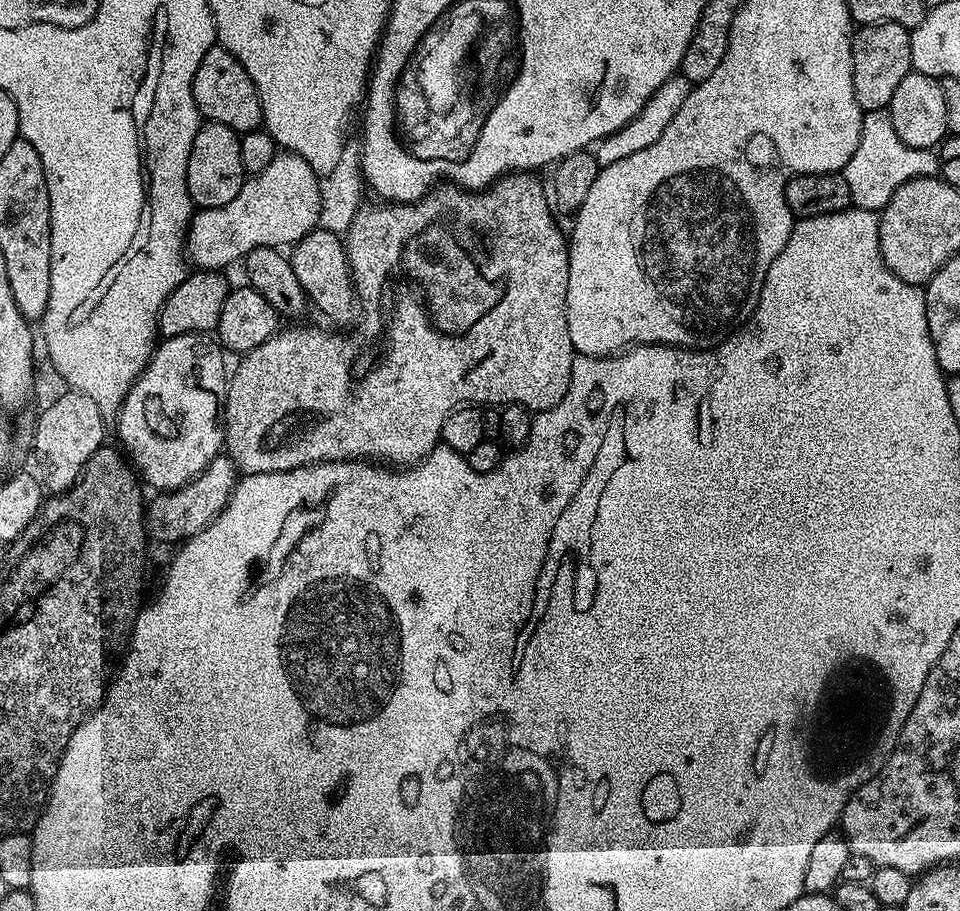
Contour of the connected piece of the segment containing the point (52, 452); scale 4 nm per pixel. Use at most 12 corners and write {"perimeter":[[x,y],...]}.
{"perimeter":[[64,393],[36,420],[38,479],[66,492],[105,443],[105,416]]}

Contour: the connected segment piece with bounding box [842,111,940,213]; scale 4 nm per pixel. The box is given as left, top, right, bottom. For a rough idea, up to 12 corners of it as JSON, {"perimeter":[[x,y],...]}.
{"perimeter":[[887,111],[866,112],[842,169],[853,208],[879,213],[940,157],[906,146]]}

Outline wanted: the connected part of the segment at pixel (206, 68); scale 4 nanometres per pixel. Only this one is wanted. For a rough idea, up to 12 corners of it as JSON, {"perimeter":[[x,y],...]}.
{"perimeter":[[219,46],[198,62],[200,115],[238,134],[264,115],[242,62]]}

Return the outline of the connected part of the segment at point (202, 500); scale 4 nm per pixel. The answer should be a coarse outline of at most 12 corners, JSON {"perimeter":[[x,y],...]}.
{"perimeter":[[226,454],[146,508],[153,541],[198,534],[228,505],[238,469]]}

